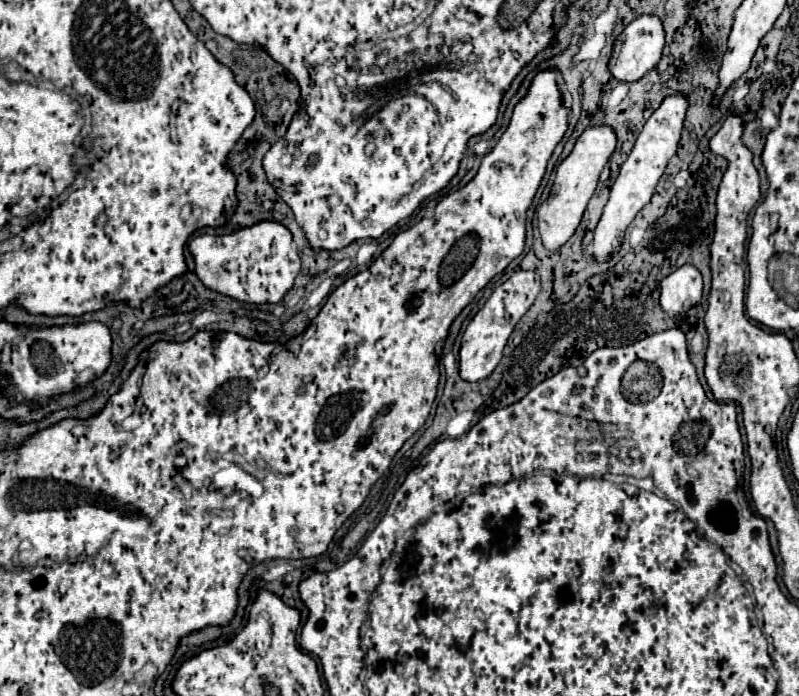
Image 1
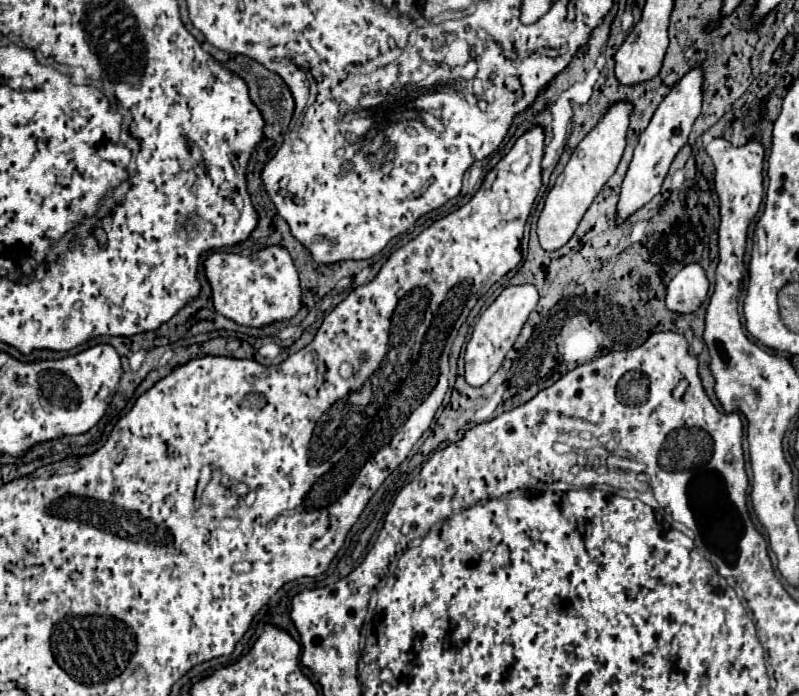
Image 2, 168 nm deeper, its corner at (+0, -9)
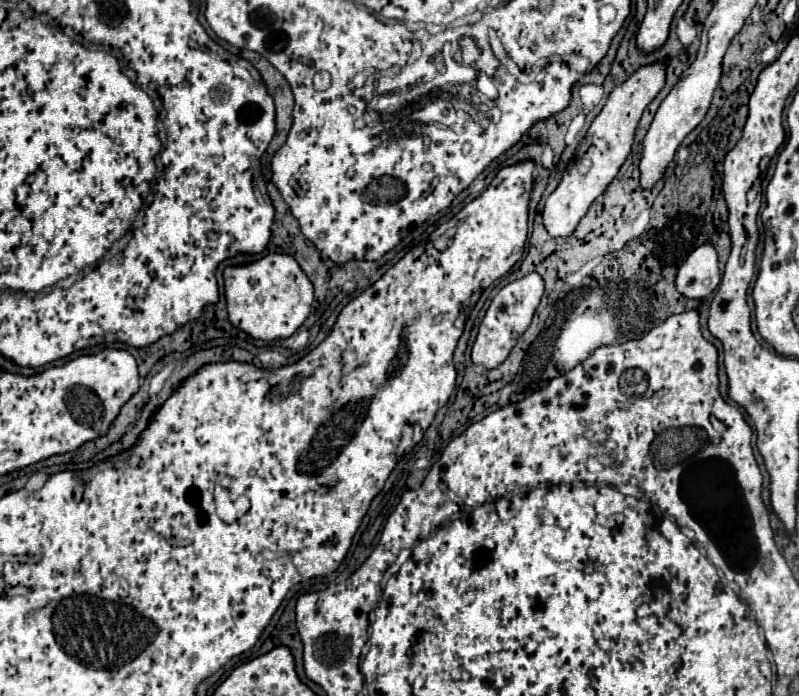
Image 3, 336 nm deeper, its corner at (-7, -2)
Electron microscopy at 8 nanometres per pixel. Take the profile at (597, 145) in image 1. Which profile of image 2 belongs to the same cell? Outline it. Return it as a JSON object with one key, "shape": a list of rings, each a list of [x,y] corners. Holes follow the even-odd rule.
{"shape":[[[630,101],[612,103],[606,109],[606,113],[602,115],[602,119],[598,121],[598,125],[578,143],[568,165],[558,175],[554,187],[548,191],[546,201],[544,201],[544,209],[542,209],[540,219],[538,219],[538,239],[546,251],[556,251],[570,241],[580,219],[584,217],[584,213],[592,205],[594,197],[600,193],[604,183],[616,171],[616,167],[622,159],[624,147],[626,147],[626,131],[628,131],[632,109],[634,109],[634,105]]]}

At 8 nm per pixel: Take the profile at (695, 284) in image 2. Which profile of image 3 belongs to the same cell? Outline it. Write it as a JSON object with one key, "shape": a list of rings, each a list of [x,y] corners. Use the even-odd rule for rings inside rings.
{"shape":[[[703,244],[691,252],[677,272],[677,290],[685,298],[701,300],[709,296],[721,282],[717,252],[711,244]]]}

